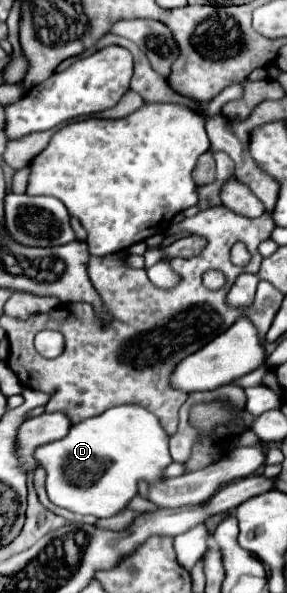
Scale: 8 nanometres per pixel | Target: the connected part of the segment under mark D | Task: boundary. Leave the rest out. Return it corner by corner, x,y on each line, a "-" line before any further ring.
117,405
97,417
81,421
73,425
63,439
39,445
33,457
37,461
37,467
45,469
45,489
51,503
73,513
93,517
113,517
121,513
137,495
139,481
145,481
149,485
163,481
163,471
171,463
169,435
161,427
159,419
139,405

